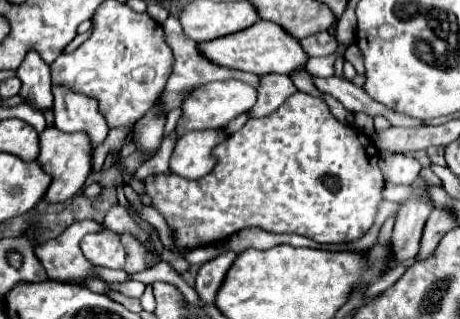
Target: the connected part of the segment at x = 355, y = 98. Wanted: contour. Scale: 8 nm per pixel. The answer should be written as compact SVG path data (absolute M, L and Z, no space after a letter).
M313 77L313 83L319 91L325 91L329 95L333 95L337 101L343 103L345 109L353 111L353 113L367 113L371 117L377 117L377 115L383 115L391 125L395 127L421 127L425 125L423 121L419 119L411 119L409 115L401 115L401 113L395 113L391 111L389 107L377 103L375 99L371 99L365 89L353 85L351 81L345 81L345 79L339 79L339 77L327 77L327 79L319 79L319 77Z

